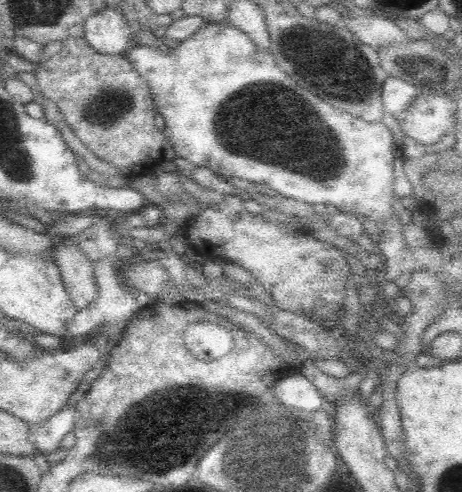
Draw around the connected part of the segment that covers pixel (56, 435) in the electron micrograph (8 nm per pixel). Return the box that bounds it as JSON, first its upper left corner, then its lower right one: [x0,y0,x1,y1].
[28,404,76,454]

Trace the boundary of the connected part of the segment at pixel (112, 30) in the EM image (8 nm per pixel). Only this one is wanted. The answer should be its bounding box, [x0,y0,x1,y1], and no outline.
[84,8,134,56]

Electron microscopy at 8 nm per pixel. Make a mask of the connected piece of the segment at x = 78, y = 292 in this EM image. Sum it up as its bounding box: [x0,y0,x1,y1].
[54,240,98,312]

